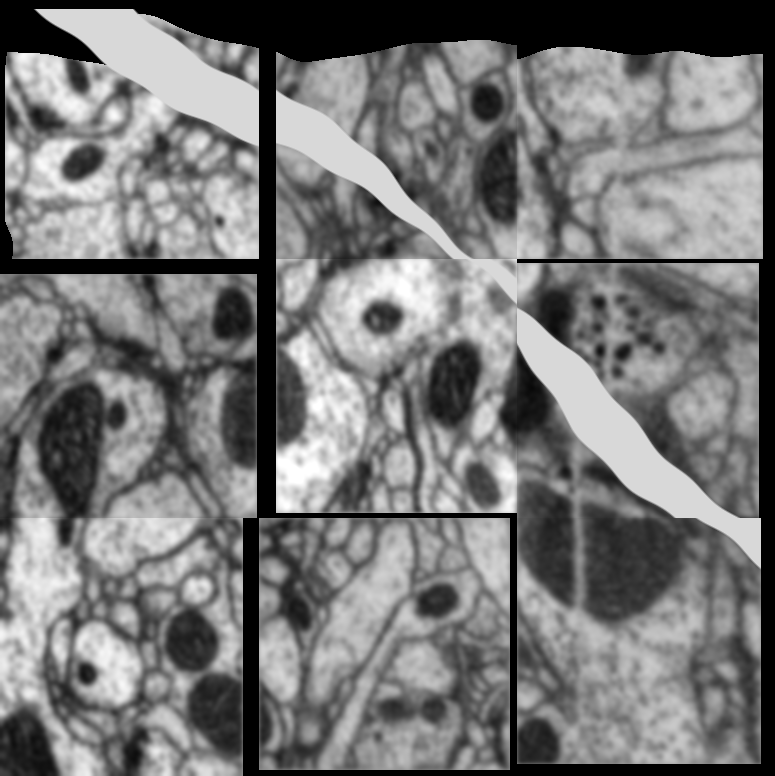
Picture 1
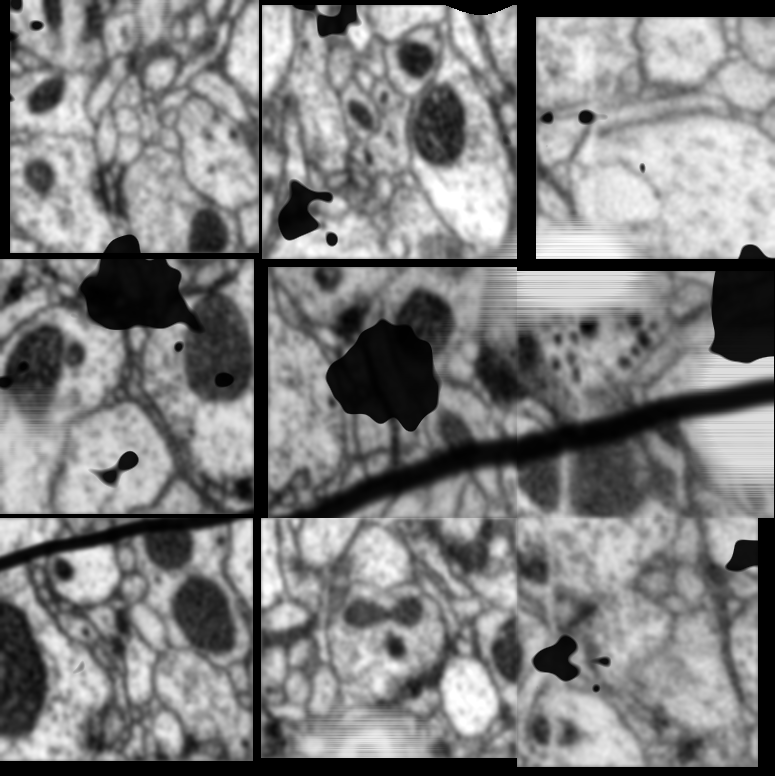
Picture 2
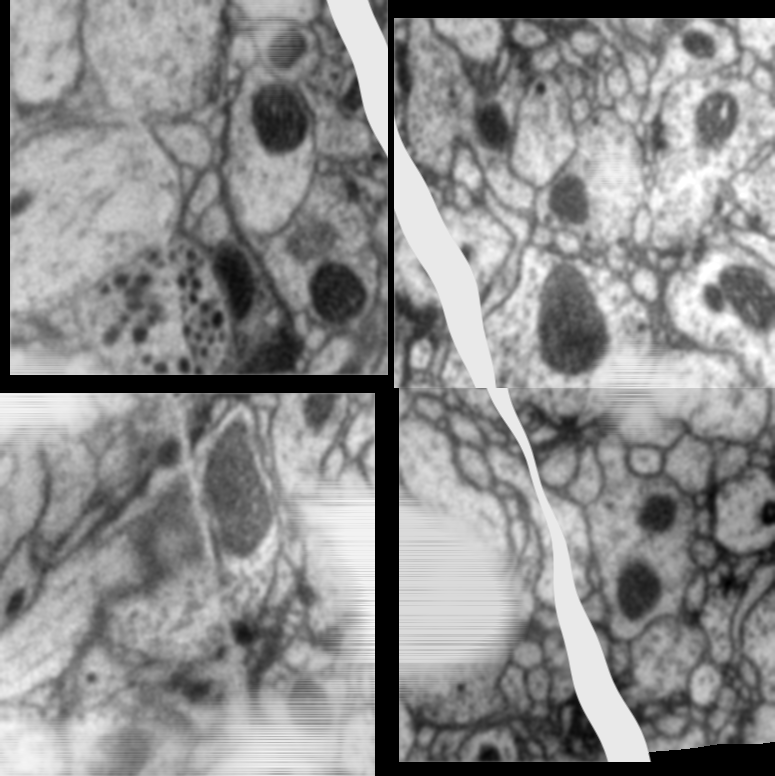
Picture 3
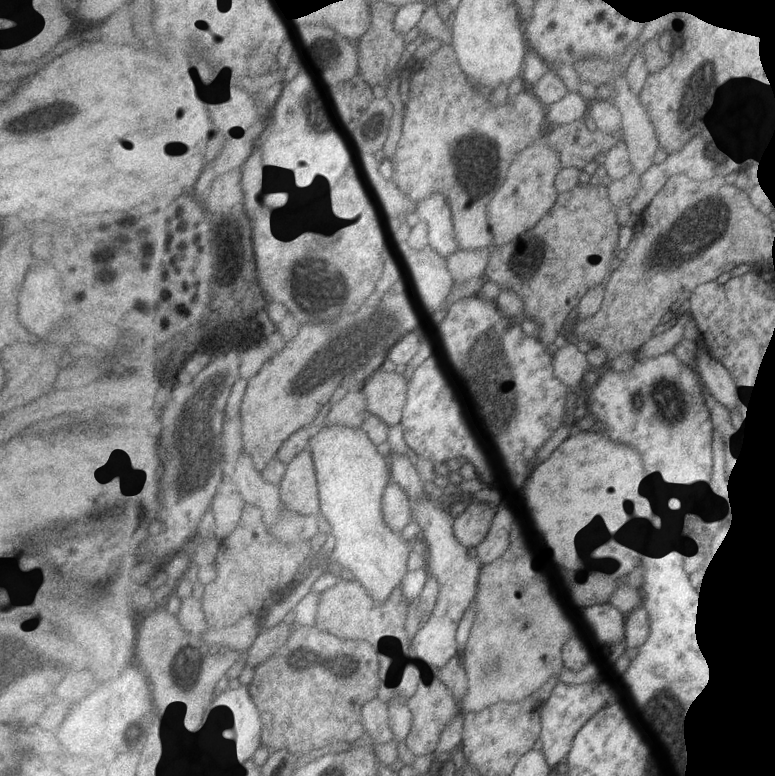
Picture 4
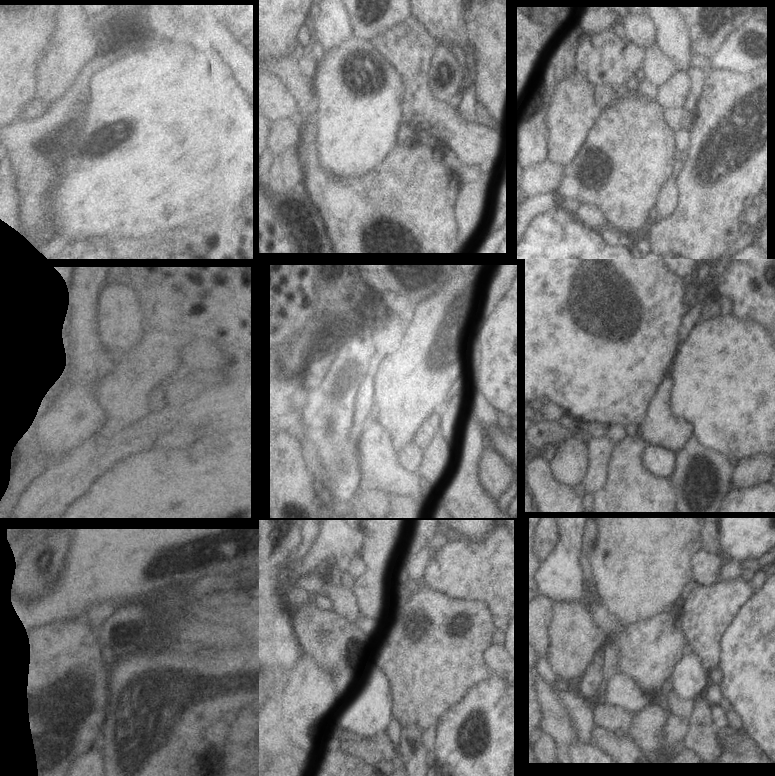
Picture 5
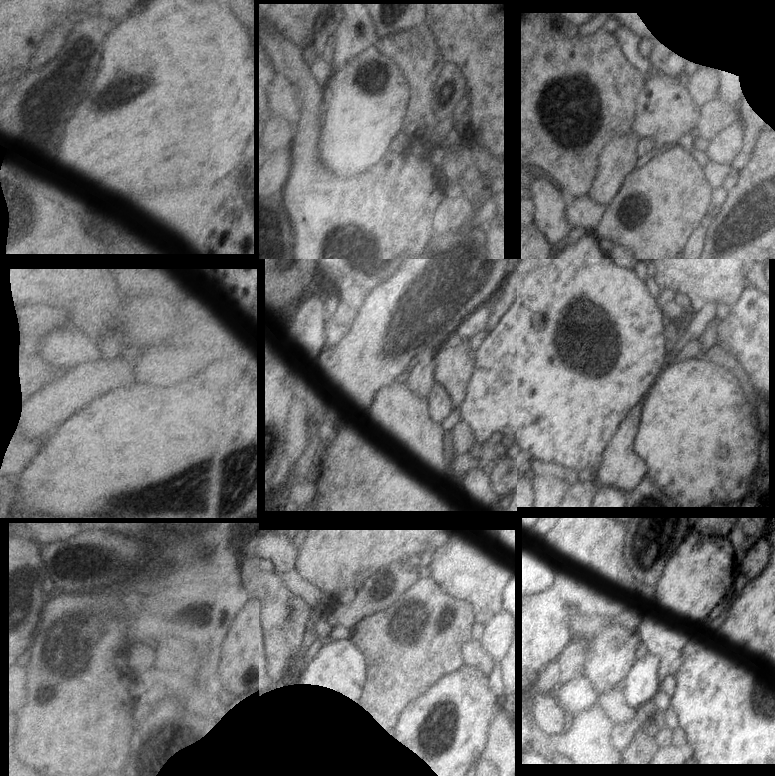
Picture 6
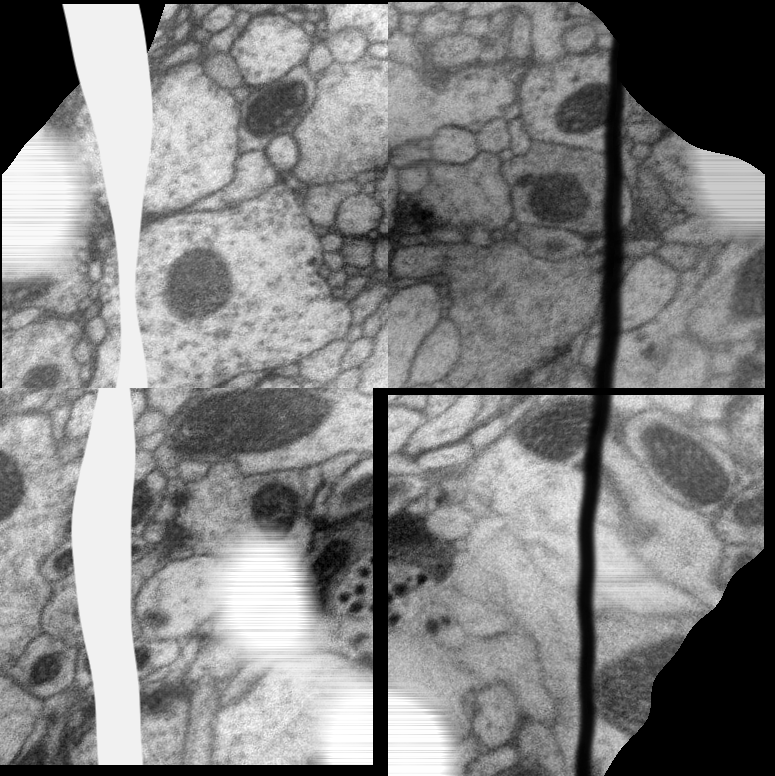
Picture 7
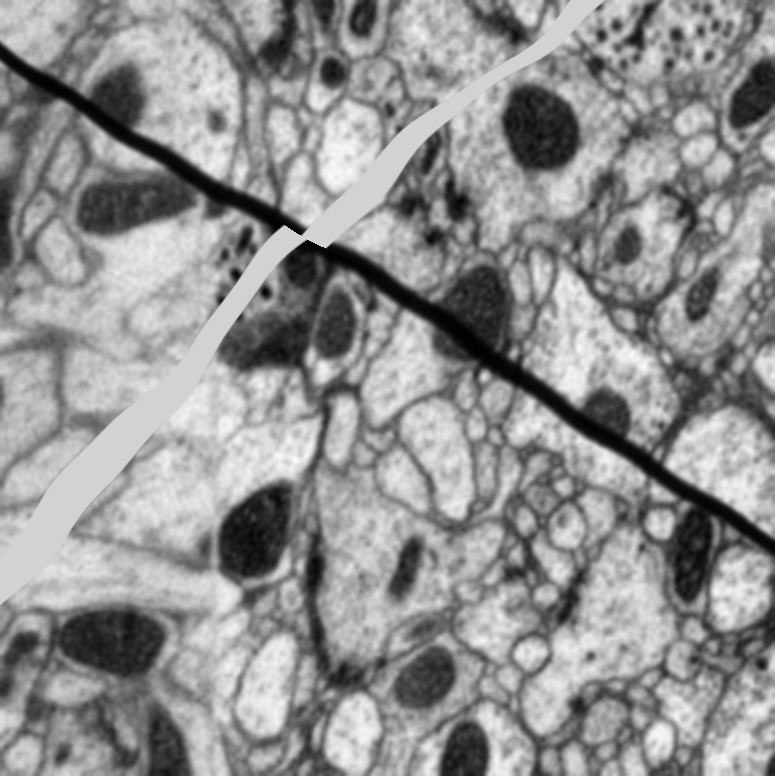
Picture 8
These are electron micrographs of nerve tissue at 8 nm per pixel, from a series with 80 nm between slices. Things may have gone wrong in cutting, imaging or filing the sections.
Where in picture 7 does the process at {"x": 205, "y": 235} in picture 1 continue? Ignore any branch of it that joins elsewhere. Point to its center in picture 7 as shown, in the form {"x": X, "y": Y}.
{"x": 29, "y": 366}

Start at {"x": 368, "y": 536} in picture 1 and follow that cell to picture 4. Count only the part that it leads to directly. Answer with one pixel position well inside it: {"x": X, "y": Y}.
{"x": 400, "y": 509}

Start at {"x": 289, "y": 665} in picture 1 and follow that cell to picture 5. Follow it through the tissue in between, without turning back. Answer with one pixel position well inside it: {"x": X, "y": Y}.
{"x": 561, "y": 577}

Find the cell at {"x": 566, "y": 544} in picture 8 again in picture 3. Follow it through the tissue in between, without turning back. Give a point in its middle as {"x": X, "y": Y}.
{"x": 559, "y": 469}

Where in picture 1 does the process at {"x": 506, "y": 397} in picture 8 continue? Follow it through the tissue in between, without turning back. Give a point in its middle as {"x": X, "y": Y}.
{"x": 398, "y": 466}

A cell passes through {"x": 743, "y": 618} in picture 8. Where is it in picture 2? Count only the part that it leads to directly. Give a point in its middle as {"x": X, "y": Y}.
{"x": 80, "y": 566}

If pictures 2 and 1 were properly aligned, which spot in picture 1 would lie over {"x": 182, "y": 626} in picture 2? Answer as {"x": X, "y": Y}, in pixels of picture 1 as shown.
{"x": 199, "y": 726}

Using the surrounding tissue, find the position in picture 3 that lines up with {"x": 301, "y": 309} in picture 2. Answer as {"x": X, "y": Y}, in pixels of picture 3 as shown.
{"x": 488, "y": 284}

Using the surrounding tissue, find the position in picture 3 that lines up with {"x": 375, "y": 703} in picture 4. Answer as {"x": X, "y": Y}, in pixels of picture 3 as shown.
{"x": 512, "y": 667}

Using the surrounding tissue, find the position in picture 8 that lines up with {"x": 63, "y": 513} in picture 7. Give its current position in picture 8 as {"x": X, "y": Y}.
{"x": 468, "y": 176}

